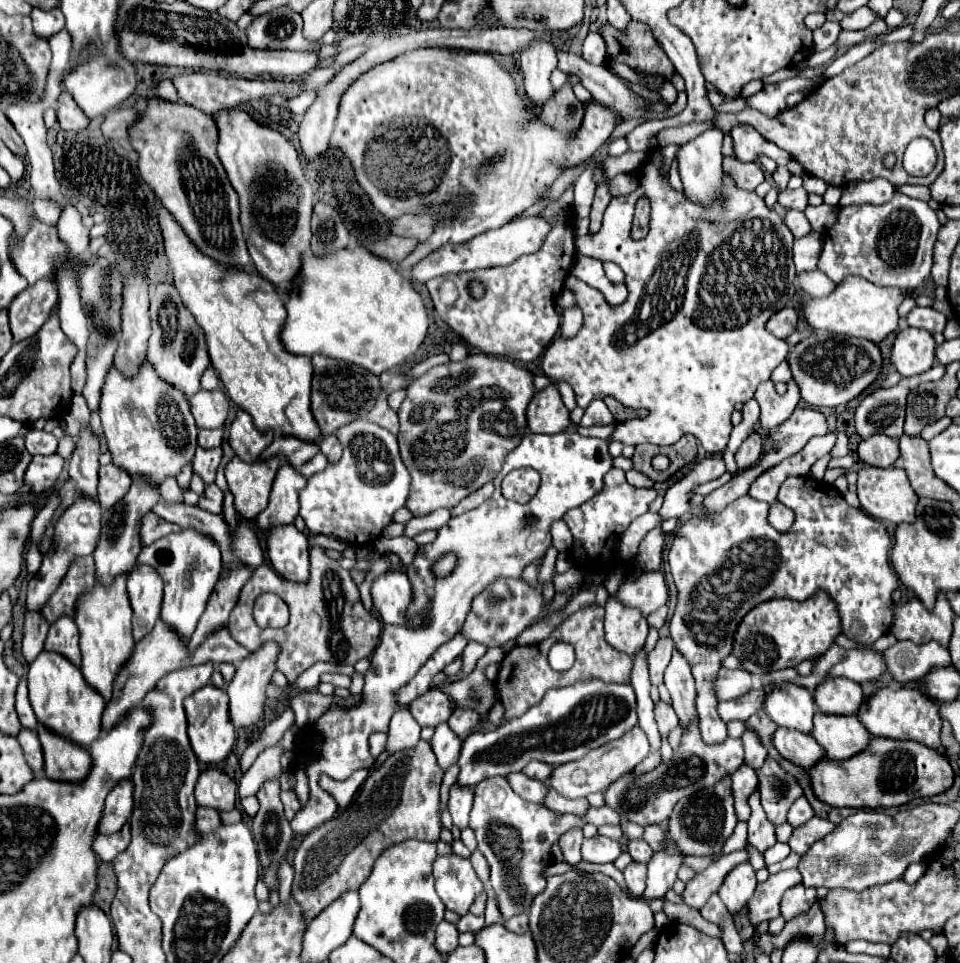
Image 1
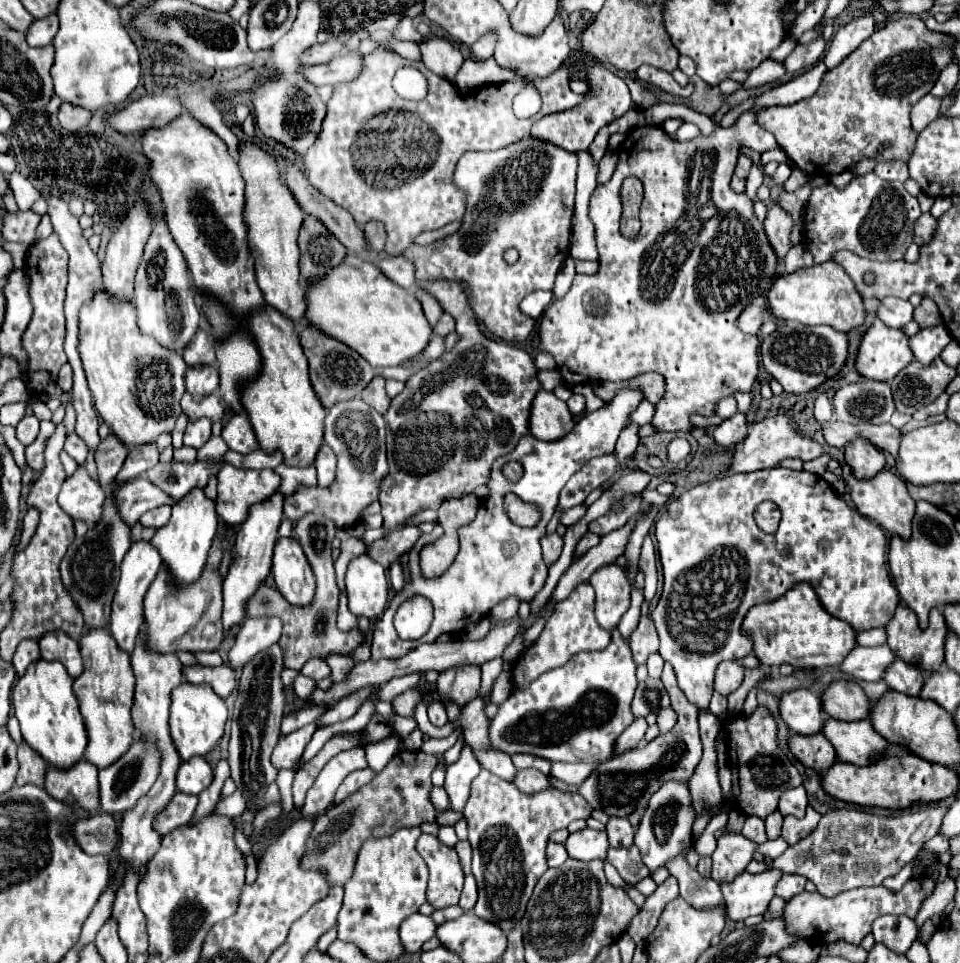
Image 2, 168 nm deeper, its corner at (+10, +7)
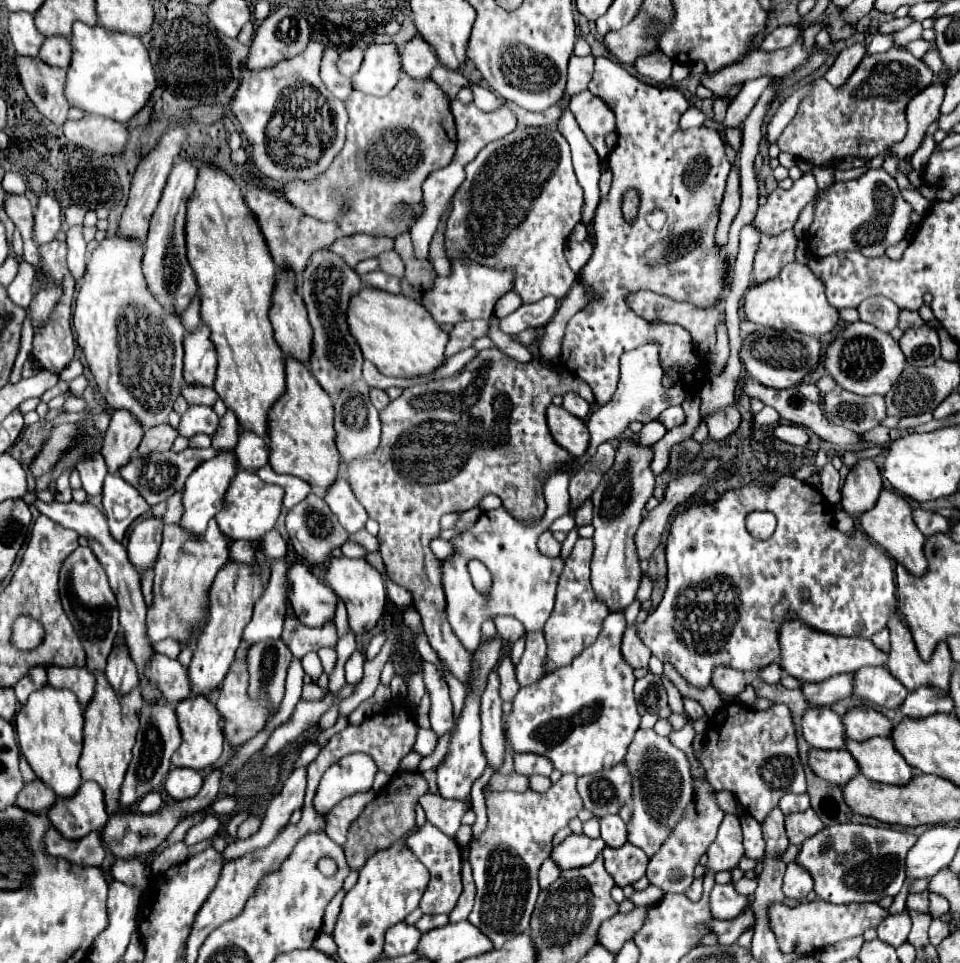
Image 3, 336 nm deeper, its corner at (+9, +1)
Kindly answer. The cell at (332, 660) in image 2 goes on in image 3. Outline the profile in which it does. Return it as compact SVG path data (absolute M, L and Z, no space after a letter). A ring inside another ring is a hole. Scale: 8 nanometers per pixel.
M326 648L326 650L320 650L318 656L320 656L320 660L322 660L324 672L326 672L326 674L332 674L332 670L336 668L336 650L334 650L334 648Z

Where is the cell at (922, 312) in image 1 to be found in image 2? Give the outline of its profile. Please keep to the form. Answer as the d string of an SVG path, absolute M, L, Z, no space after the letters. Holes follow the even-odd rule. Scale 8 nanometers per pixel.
M887 296L887 298L881 298L881 306L877 308L875 314L889 328L901 328L913 320L913 306L907 300Z

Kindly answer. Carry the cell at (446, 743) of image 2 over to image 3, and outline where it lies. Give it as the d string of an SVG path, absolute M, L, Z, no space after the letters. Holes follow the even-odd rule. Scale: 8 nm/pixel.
M412 750L406 758L402 758L400 768L402 768L402 770L408 770L408 772L414 772L414 770L420 766L420 762L422 762L422 756L420 756L418 752Z

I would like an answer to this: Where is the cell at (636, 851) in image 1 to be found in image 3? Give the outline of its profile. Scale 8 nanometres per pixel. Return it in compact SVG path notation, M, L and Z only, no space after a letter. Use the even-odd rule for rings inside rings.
M620 816L602 818L600 832L602 832L602 840L606 842L606 846L612 846L612 848L622 848L628 840L628 830Z

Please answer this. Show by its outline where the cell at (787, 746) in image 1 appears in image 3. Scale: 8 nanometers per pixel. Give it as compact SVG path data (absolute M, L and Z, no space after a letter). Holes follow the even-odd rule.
M812 748L808 752L808 764L812 772L818 774L818 778L826 778L826 782L834 782L836 786L844 786L858 774L858 764L848 750Z

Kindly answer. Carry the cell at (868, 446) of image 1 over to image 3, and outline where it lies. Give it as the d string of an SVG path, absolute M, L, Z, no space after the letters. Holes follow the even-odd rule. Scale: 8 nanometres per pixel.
M858 460L844 482L842 488L842 510L846 510L850 516L858 516L860 510L868 510L878 500L878 494L882 490L882 474L874 460Z

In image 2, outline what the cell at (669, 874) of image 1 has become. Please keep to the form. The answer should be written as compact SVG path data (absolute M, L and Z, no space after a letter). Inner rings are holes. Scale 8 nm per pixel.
M665 782L649 798L647 810L635 830L635 846L641 850L641 858L647 868L653 872L663 868L667 860L685 852L691 846L691 826L693 826L693 802L689 796L687 782Z

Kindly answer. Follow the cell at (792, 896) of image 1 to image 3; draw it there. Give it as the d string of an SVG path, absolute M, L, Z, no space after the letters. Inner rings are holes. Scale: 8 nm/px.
M790 862L784 874L784 884L782 884L782 892L786 898L794 898L794 900L804 900L814 888L814 882L810 878L810 874L806 874L806 870L800 870L798 864Z

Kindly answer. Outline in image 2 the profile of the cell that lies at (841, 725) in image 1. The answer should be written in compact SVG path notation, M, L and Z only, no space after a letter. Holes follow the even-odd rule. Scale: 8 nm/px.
M829 718L823 726L823 736L833 744L837 758L855 766L873 764L885 754L887 740L875 732L869 720L841 722Z

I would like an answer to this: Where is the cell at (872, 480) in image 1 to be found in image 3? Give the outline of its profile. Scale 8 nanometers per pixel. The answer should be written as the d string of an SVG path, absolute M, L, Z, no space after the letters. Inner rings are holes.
M882 490L874 508L860 514L860 526L874 542L878 542L878 546L882 546L892 558L904 564L912 574L922 576L926 572L926 558L922 554L924 534L918 530L912 516L912 508L904 496L896 494L894 490Z

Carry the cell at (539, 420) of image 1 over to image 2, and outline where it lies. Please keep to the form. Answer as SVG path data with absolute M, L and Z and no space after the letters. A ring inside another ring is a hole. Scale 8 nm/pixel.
M539 390L533 400L531 410L531 434L539 440L559 440L575 428L575 418L567 404L559 400L553 392Z

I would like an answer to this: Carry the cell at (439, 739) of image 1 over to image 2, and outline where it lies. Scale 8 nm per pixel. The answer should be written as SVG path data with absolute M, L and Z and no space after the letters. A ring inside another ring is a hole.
M429 702L427 704L427 712L429 712L429 720L433 726L445 726L447 724L447 712L445 706L441 702Z

